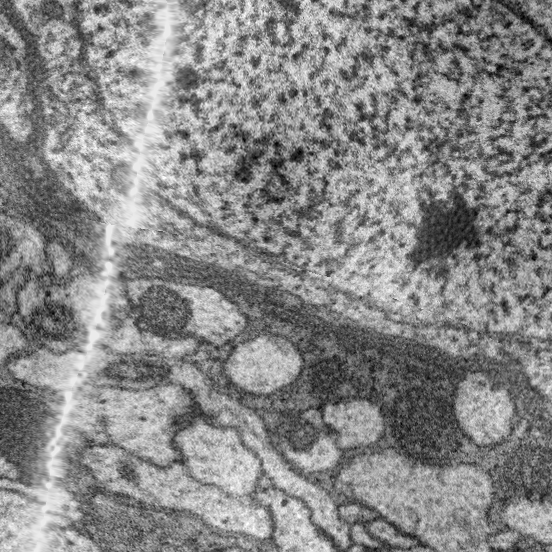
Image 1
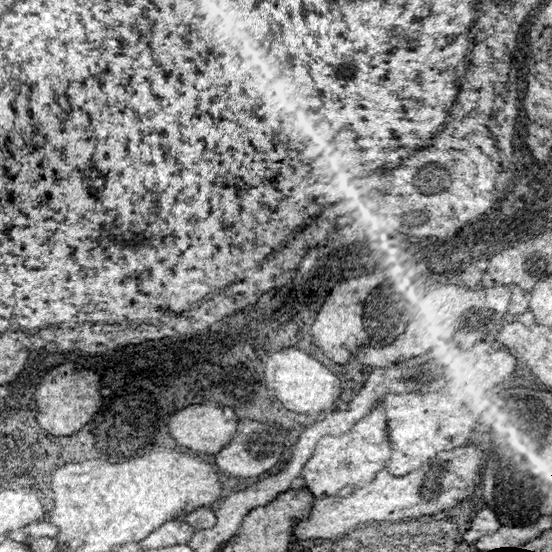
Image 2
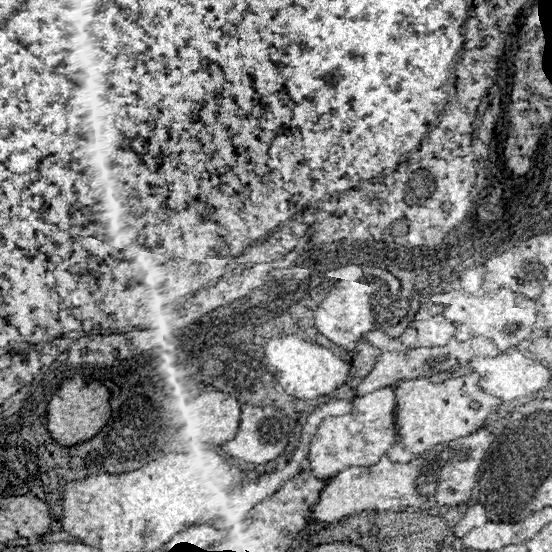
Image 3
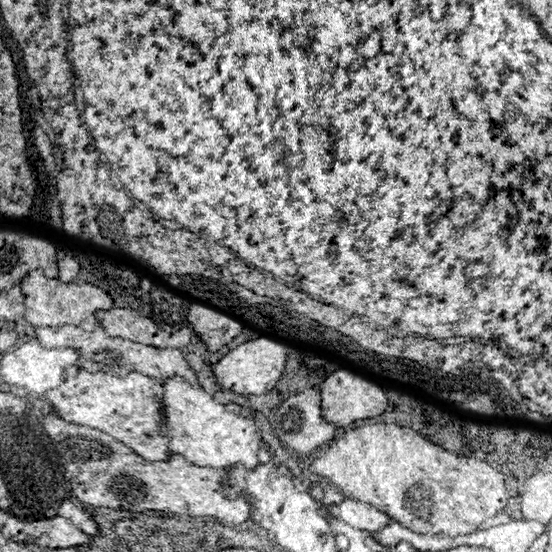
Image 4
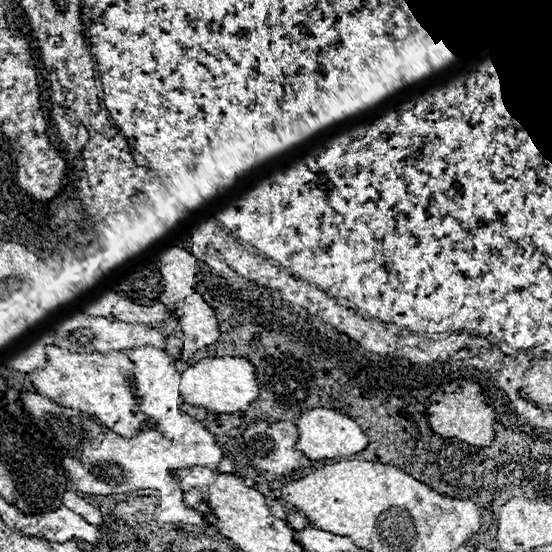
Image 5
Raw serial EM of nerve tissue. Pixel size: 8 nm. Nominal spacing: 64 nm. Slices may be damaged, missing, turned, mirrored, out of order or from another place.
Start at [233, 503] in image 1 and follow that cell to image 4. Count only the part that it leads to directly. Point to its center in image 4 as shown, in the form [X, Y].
[106, 475]

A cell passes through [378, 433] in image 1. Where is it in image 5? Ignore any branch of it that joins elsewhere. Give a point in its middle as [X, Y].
[325, 434]

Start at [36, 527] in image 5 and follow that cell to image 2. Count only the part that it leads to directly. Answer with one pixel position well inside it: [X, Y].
[510, 536]

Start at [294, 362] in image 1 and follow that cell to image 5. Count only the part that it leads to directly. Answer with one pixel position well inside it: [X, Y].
[223, 385]

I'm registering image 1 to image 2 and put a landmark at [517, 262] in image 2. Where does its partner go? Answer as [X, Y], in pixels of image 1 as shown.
[15, 244]

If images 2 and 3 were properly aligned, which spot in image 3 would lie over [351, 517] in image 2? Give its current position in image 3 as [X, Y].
[349, 502]

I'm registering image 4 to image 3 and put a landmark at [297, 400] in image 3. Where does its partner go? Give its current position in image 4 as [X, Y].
[271, 390]

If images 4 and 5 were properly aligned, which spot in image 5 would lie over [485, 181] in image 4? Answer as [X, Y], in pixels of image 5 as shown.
[455, 170]

